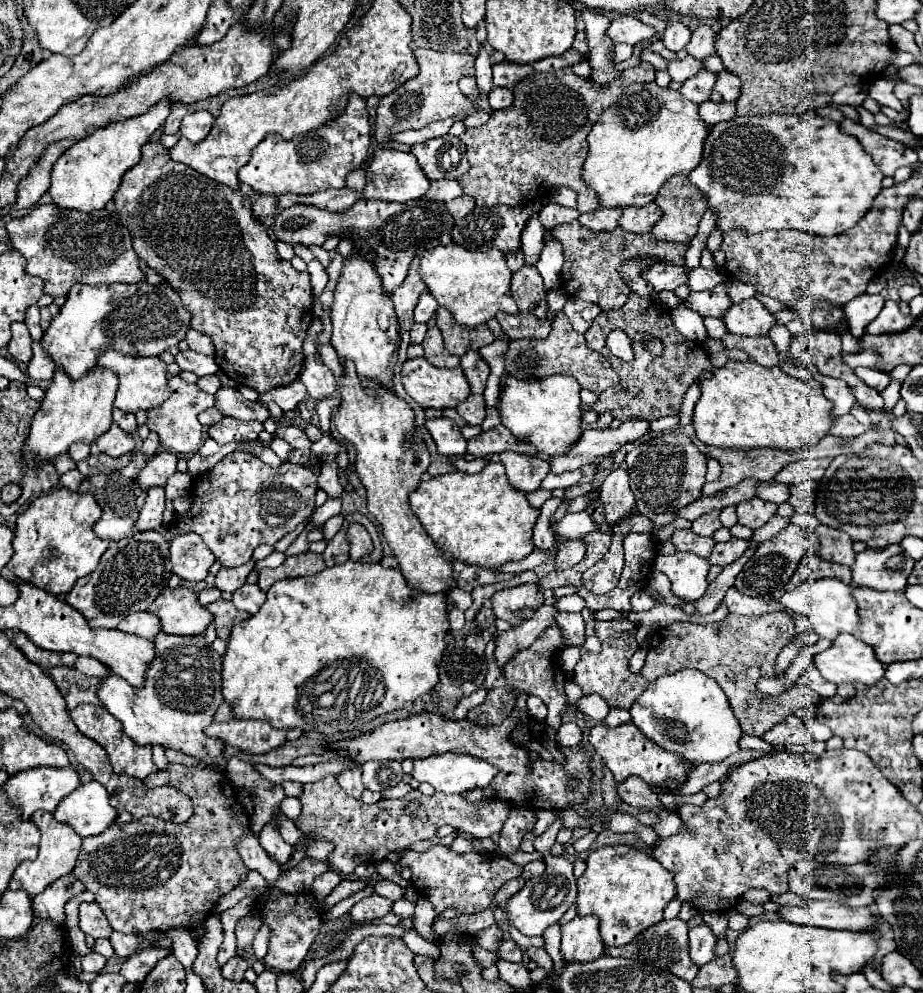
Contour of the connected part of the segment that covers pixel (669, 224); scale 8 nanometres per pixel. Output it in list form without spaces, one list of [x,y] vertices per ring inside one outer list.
[[[676,174],[674,178],[670,178],[662,186],[662,190],[656,194],[656,200],[654,202],[662,208],[662,218],[658,220],[658,224],[650,232],[658,240],[688,244],[694,238],[694,234],[698,232],[698,222],[702,220],[702,214],[706,212],[706,200],[700,194],[700,190],[688,182],[686,174]]]

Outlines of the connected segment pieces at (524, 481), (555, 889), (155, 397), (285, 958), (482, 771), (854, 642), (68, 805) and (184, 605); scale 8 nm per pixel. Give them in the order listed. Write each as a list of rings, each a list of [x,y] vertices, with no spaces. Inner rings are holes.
[[[502,452],[498,458],[506,468],[510,486],[514,486],[522,494],[538,490],[542,478],[548,474],[548,462],[540,458],[520,456],[516,452]]]
[[[546,854],[544,862],[546,862],[544,874],[540,878],[526,880],[524,888],[516,892],[506,904],[510,924],[514,924],[524,936],[542,936],[544,930],[554,922],[558,922],[562,914],[576,900],[576,878],[572,874],[572,864],[566,858],[552,856],[552,854]]]
[[[106,350],[98,362],[100,368],[110,368],[114,370],[114,374],[120,380],[118,392],[116,392],[116,400],[114,406],[124,410],[124,412],[132,412],[136,414],[138,410],[150,410],[154,406],[160,406],[166,398],[168,398],[168,370],[166,370],[166,362],[162,362],[160,358],[142,358],[142,356],[122,356],[120,352],[114,350]]]
[[[288,894],[276,902],[260,902],[260,914],[266,924],[272,928],[268,954],[264,956],[264,964],[270,966],[276,972],[296,972],[302,964],[302,960],[308,954],[308,948],[312,946],[314,938],[320,932],[322,918],[316,910],[310,906],[310,894]]]
[[[454,752],[414,760],[412,770],[418,782],[428,782],[444,794],[466,794],[476,788],[486,788],[496,774],[498,770],[486,760]]]
[[[840,634],[832,646],[824,652],[820,652],[816,658],[814,658],[814,664],[818,666],[818,670],[822,672],[824,680],[832,682],[832,684],[844,684],[844,682],[850,682],[850,684],[864,684],[864,686],[874,686],[876,682],[880,682],[884,678],[884,666],[876,660],[874,656],[874,650],[864,644],[862,640],[854,638],[852,634]]]
[[[96,780],[80,784],[70,796],[66,796],[54,810],[54,818],[76,830],[80,838],[104,832],[114,824],[118,812],[108,802],[110,794]]]
[[[184,586],[164,588],[150,604],[148,612],[160,618],[162,632],[178,636],[202,634],[212,622],[212,614],[200,606],[196,594]]]

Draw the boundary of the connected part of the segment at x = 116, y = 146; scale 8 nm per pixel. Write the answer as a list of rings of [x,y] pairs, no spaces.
[[[164,98],[146,114],[128,118],[124,122],[112,122],[110,126],[96,130],[94,134],[82,138],[72,148],[68,148],[52,166],[52,186],[48,190],[52,202],[60,208],[76,208],[82,212],[104,208],[114,196],[122,174],[140,162],[142,144],[164,124],[170,108],[170,98]]]

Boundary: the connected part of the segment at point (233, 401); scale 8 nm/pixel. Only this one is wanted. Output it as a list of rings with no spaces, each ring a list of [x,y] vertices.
[[[224,386],[216,392],[214,408],[220,410],[220,414],[232,416],[238,420],[260,420],[260,422],[264,422],[270,416],[266,406],[262,406],[258,402],[244,400],[236,388],[228,388],[228,386]]]

